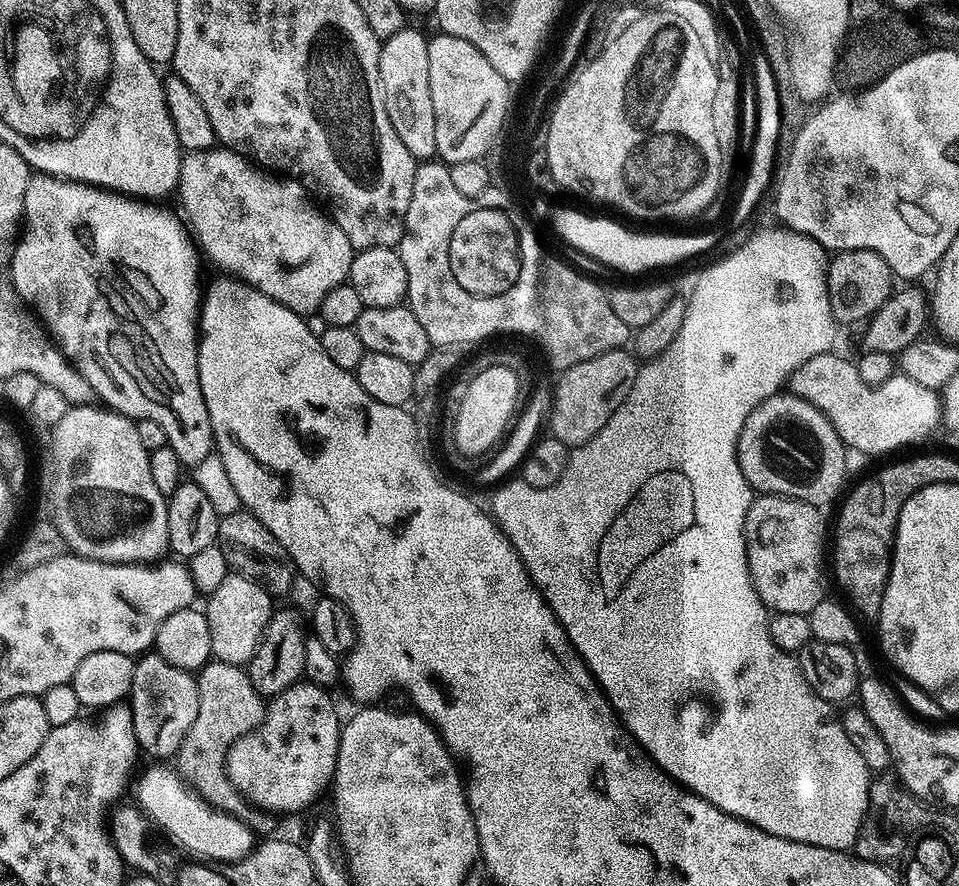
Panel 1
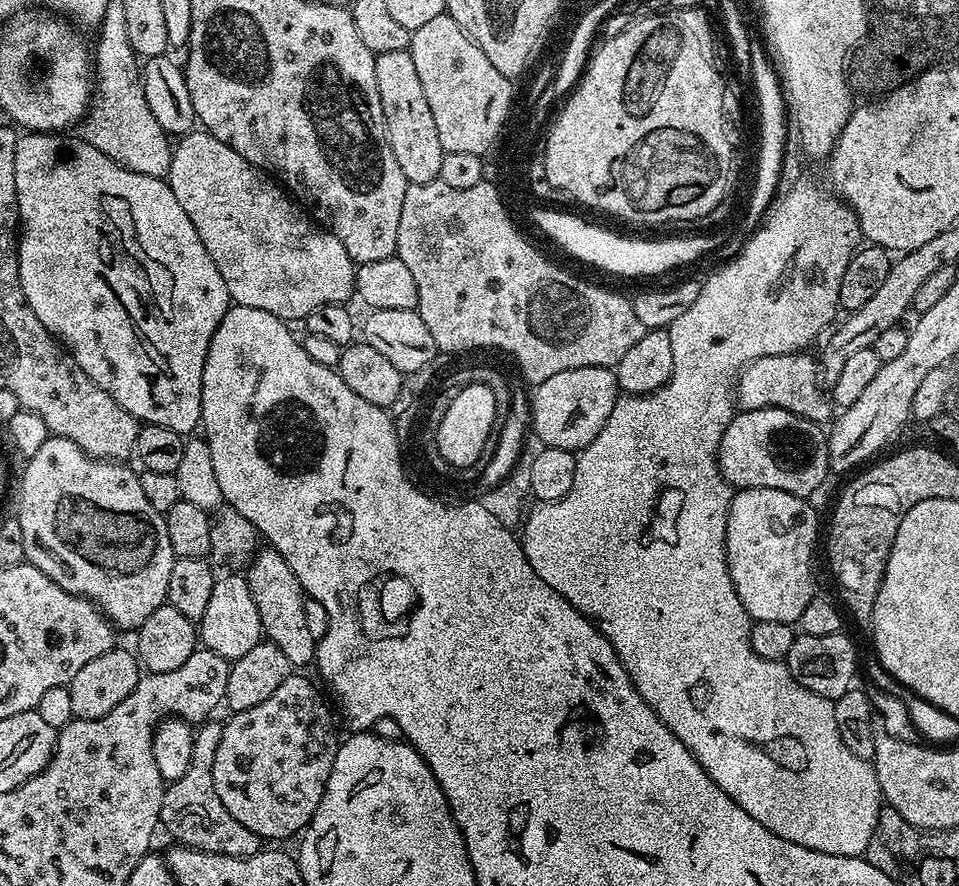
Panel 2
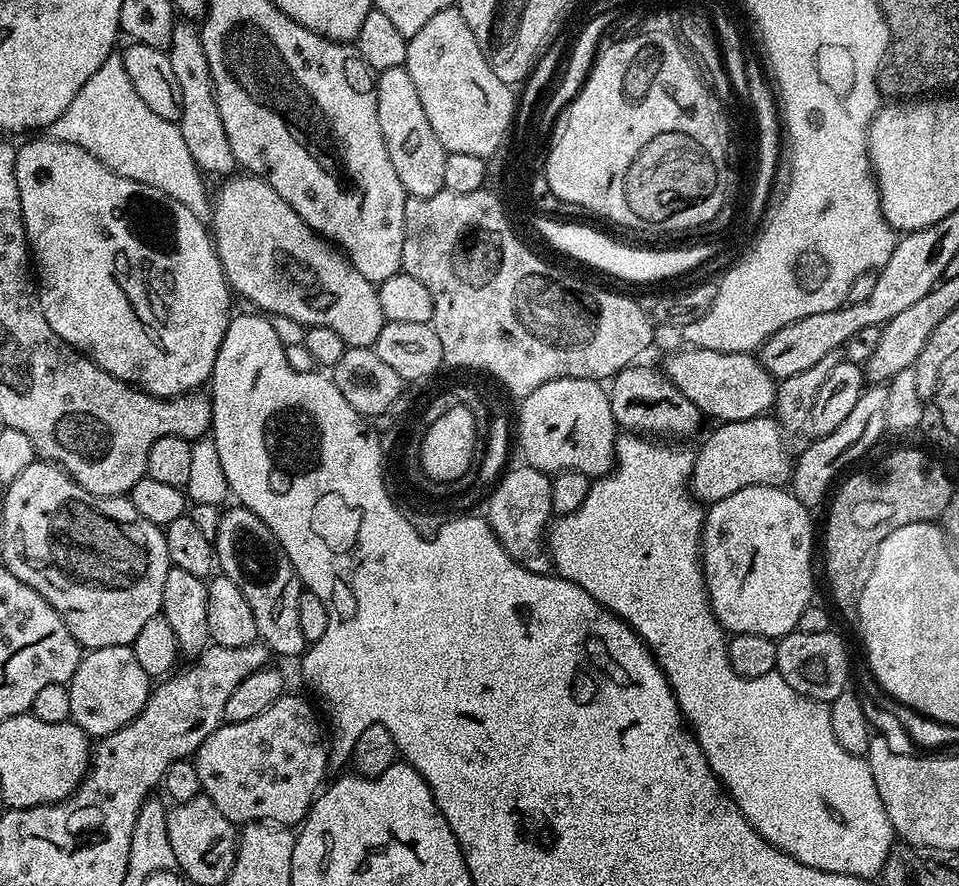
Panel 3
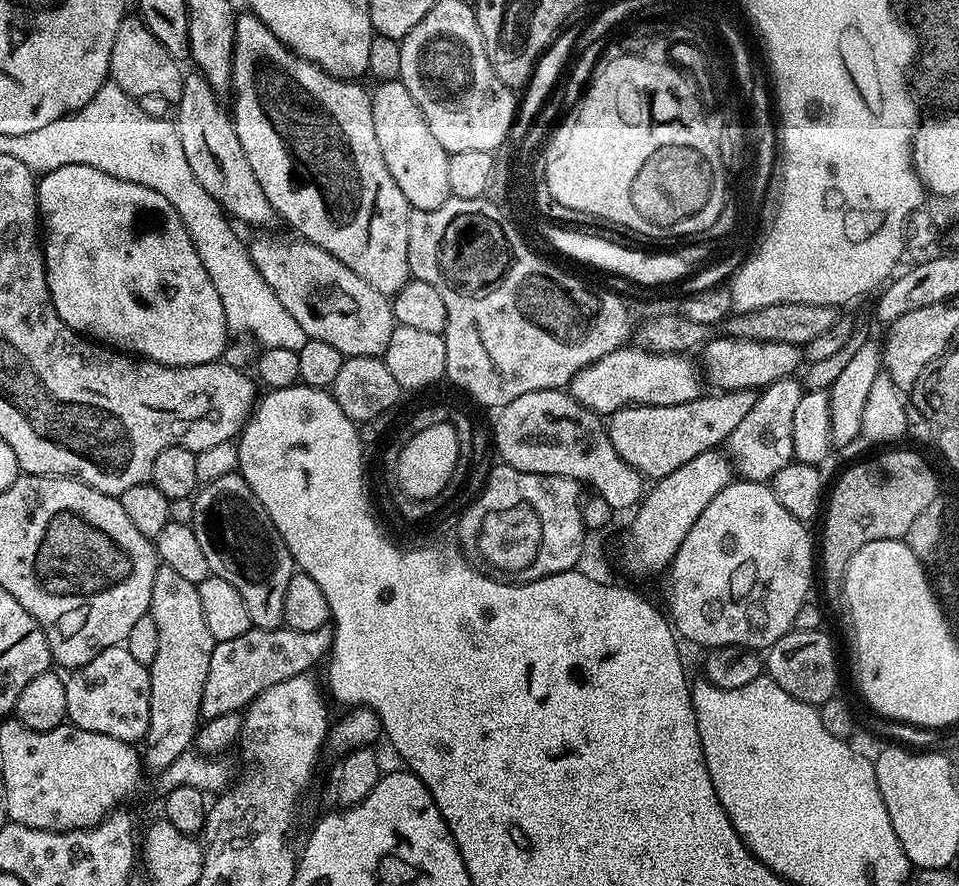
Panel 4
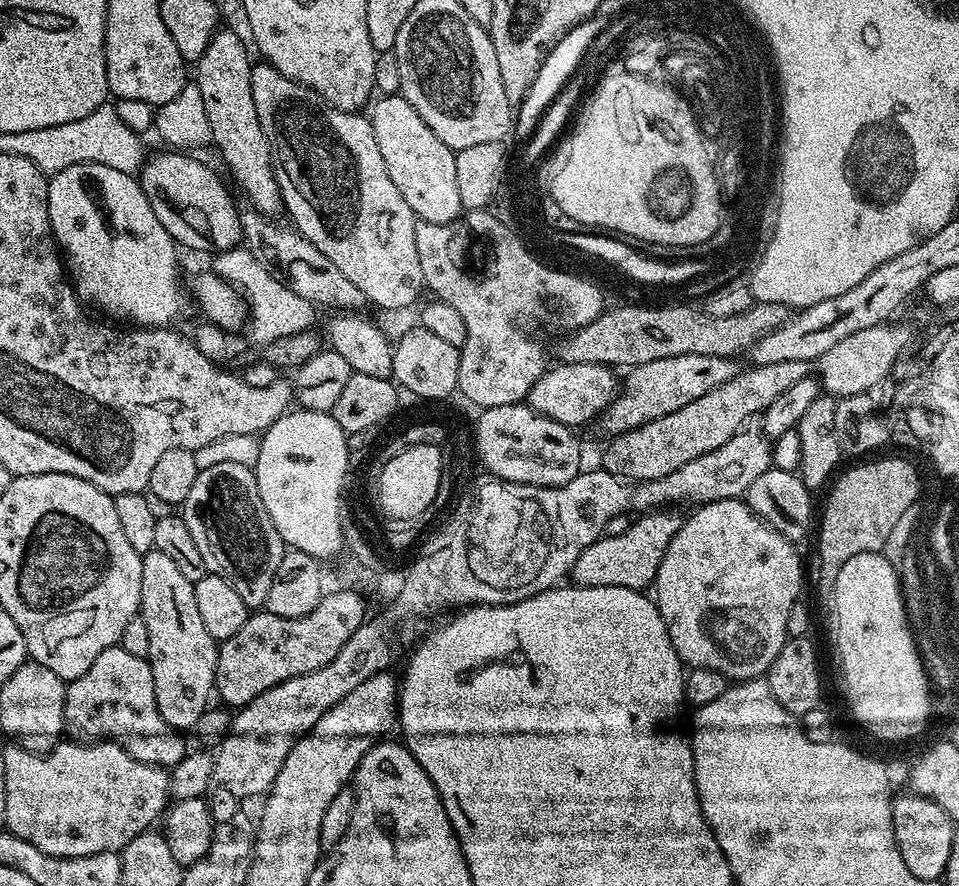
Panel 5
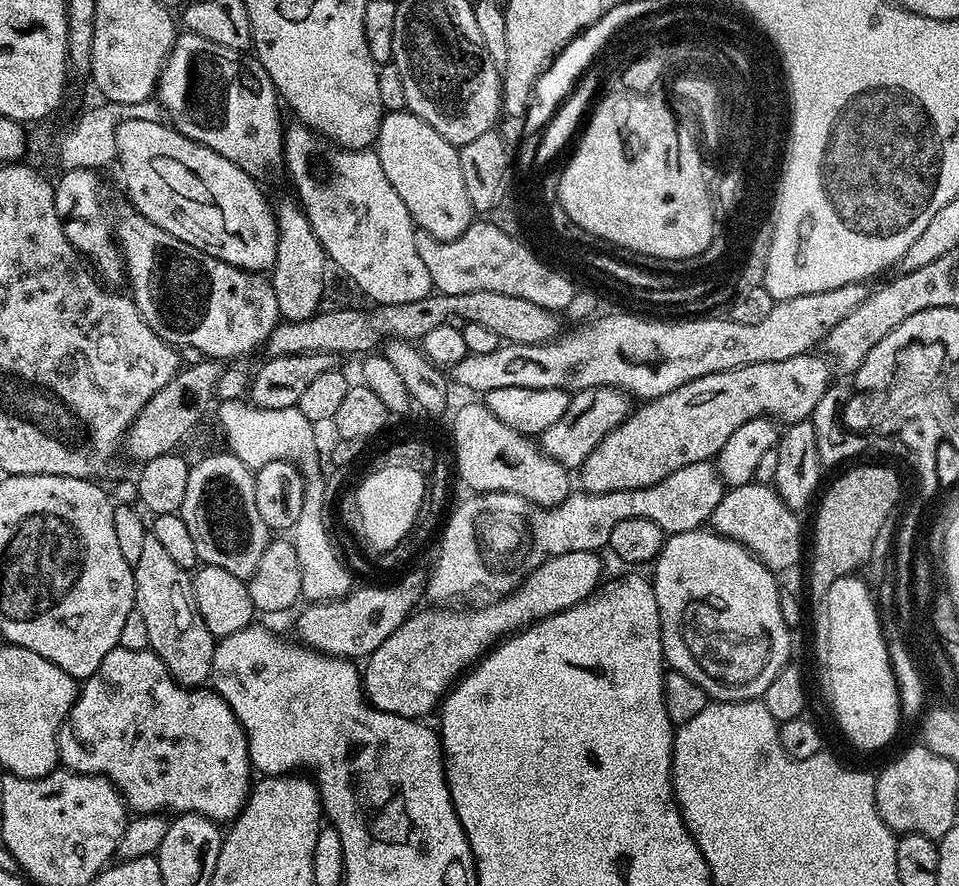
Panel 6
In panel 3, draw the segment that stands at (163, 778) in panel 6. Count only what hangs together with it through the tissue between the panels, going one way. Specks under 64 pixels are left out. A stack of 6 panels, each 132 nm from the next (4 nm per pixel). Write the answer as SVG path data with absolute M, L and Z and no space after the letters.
M123 644L93 648L81 655L78 670L74 670L67 686L71 723L77 724L89 738L103 738L138 718L154 684L146 670L142 670L138 658L134 658L131 647Z

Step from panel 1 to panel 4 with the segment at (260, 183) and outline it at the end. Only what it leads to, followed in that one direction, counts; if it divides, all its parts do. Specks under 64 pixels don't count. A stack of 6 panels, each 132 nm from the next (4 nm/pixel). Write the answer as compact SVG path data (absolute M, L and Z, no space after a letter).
M260 234L256 241L251 241L250 251L252 261L262 274L266 286L278 294L278 302L286 306L286 310L306 330L310 340L326 342L334 346L345 356L378 356L383 357L386 346L390 346L390 334L394 327L392 318L392 301L389 297L383 296L370 282L365 282L363 278L358 278L350 266L338 262L334 254L322 250L322 246L314 246L309 240L295 238L287 240L284 236L268 236L272 234Z

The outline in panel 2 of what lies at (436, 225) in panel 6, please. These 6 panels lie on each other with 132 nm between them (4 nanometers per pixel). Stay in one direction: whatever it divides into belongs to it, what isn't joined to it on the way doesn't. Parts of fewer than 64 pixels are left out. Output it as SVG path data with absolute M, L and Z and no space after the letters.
M394 50L391 54L377 56L374 78L378 78L378 98L382 98L382 114L390 150L394 150L394 159L402 174L406 174L409 184L439 180L445 151L442 142L438 142L438 126L434 126L434 114L430 114L411 51Z

